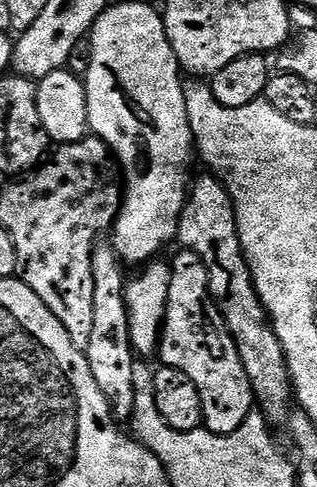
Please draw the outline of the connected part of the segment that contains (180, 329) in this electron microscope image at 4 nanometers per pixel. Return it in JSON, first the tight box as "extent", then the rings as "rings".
{"extent":[160,250,255,435],"rings":[[[179,250],[179,255],[170,263],[170,284],[168,285],[168,301],[166,302],[166,319],[162,322],[162,338],[160,340],[161,362],[172,369],[180,369],[190,378],[196,389],[200,389],[200,405],[204,405],[202,422],[205,430],[213,435],[230,435],[244,425],[251,411],[255,410],[254,390],[248,381],[248,373],[244,373],[244,365],[240,361],[240,353],[230,336],[218,306],[210,298],[208,273],[200,257],[192,251]]]}

